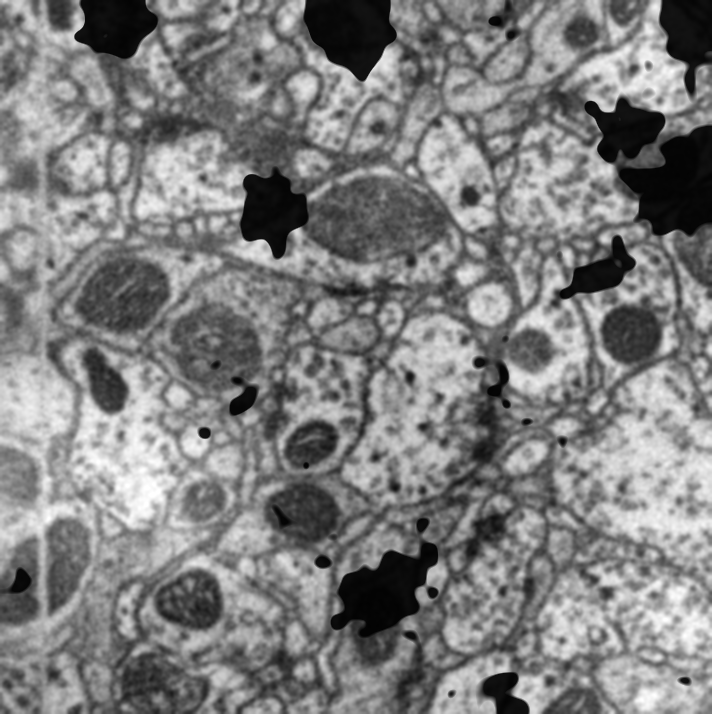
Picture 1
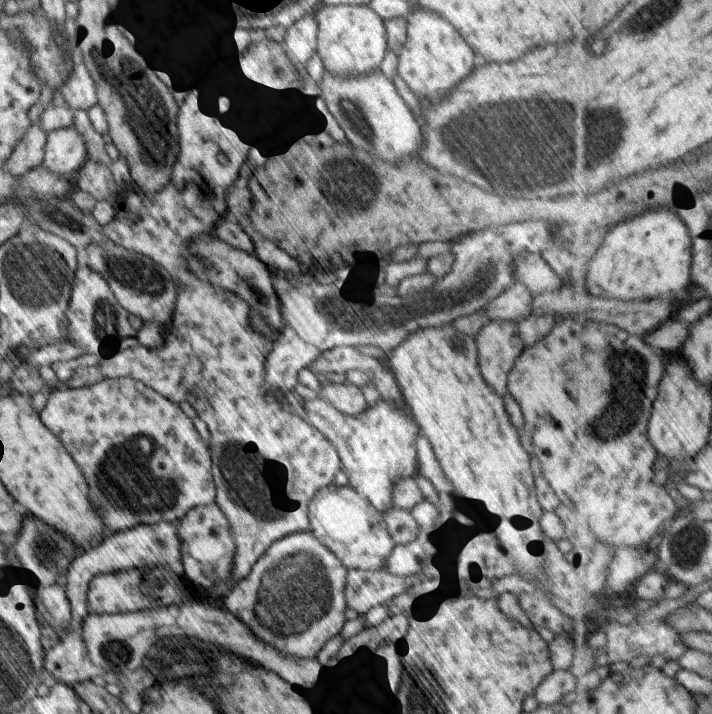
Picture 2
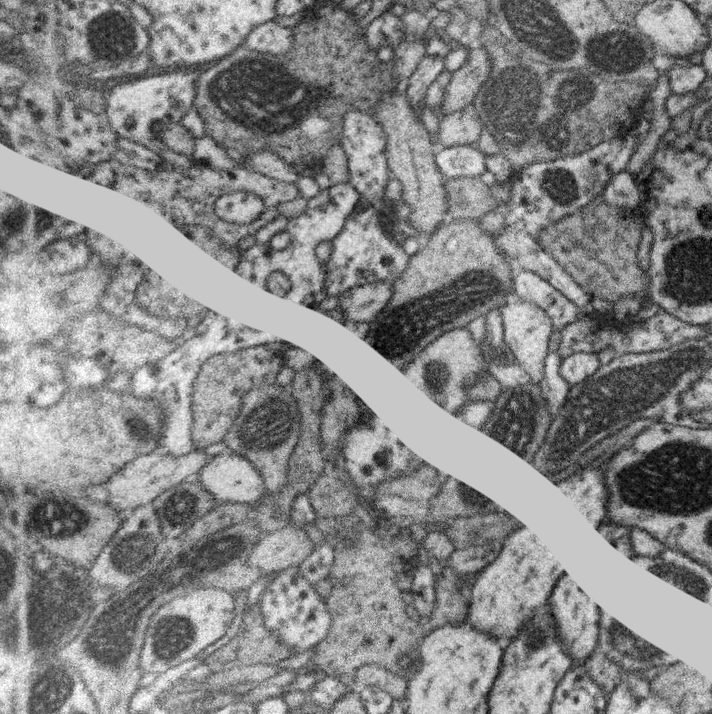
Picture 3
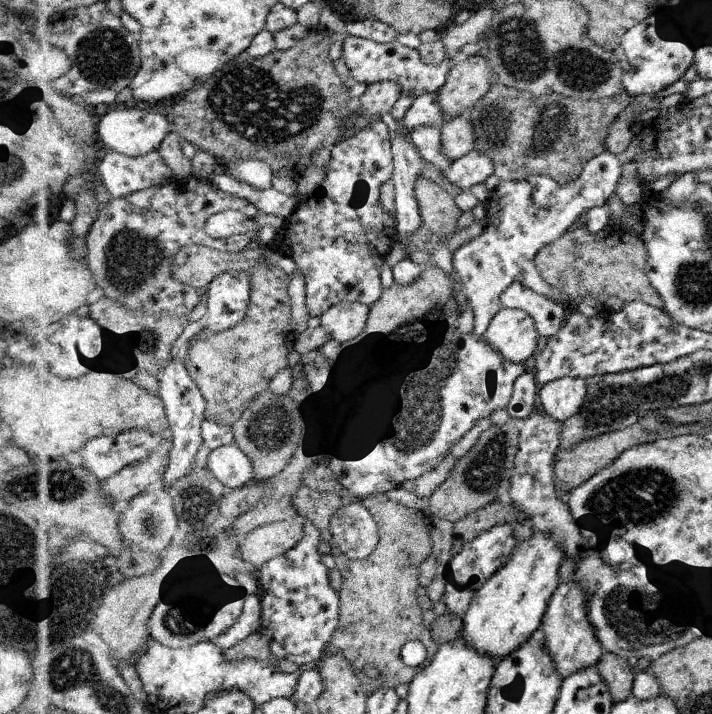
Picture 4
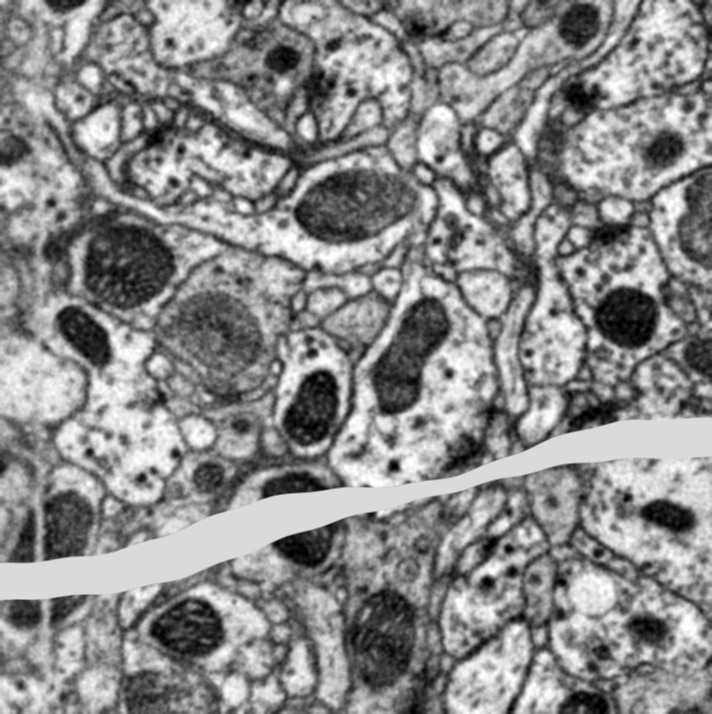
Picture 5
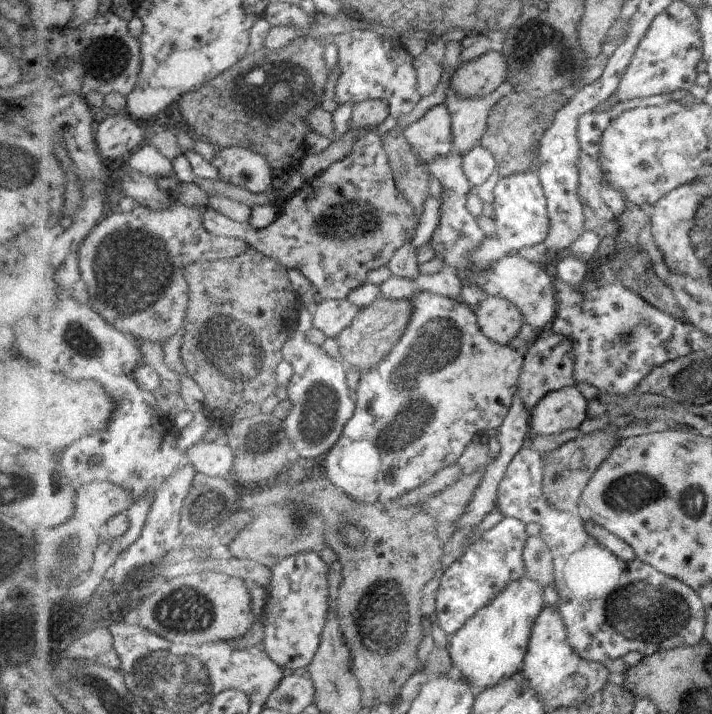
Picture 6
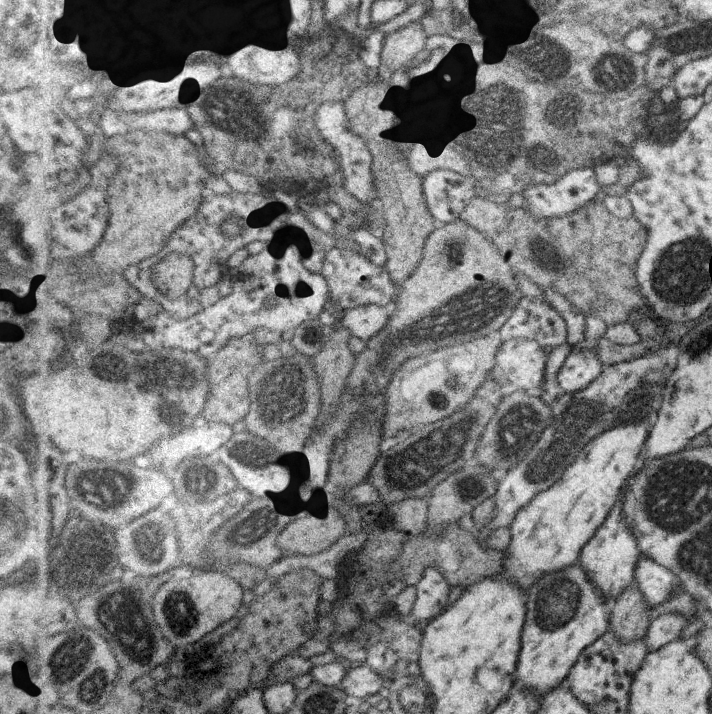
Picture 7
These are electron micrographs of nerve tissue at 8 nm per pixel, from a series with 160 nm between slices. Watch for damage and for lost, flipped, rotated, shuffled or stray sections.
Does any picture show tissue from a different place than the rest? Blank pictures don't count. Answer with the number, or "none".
2

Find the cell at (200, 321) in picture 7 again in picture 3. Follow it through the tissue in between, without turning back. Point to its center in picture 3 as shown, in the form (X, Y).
(225, 331)

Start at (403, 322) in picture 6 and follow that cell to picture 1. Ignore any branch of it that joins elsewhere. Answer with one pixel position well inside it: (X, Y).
(357, 335)

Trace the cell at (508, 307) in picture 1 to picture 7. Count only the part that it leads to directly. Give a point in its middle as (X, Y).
(523, 362)

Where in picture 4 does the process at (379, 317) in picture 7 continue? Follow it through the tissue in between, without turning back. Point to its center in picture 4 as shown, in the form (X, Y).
(345, 322)

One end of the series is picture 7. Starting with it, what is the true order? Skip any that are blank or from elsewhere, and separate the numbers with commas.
7, 3, 4, 6, 5, 1

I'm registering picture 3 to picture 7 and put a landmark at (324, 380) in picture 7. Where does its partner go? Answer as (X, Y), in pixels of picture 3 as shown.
(315, 393)

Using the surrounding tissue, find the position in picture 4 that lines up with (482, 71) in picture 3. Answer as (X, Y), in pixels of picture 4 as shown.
(467, 93)

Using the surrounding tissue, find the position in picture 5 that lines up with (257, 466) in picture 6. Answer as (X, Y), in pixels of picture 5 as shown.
(253, 448)

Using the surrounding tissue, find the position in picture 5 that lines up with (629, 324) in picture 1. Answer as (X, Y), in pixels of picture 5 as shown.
(626, 309)

